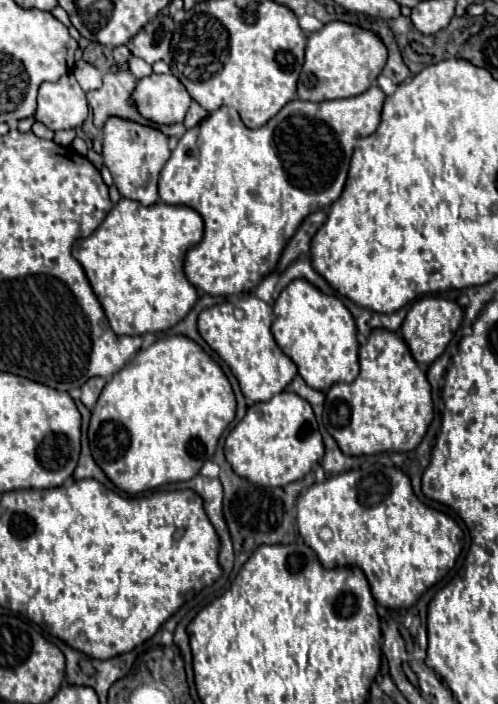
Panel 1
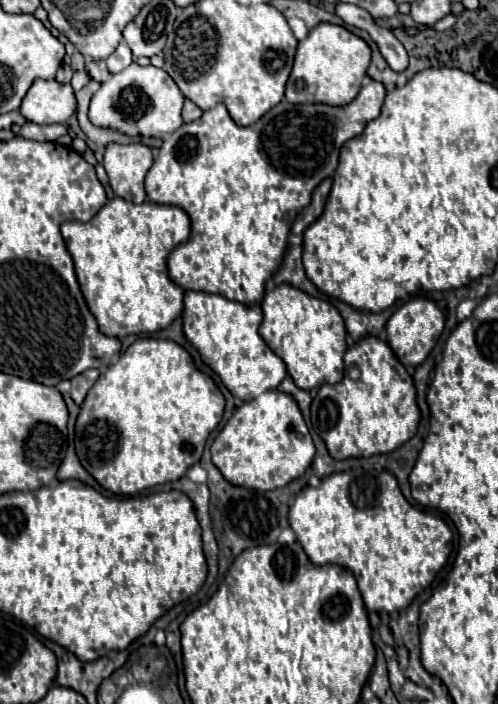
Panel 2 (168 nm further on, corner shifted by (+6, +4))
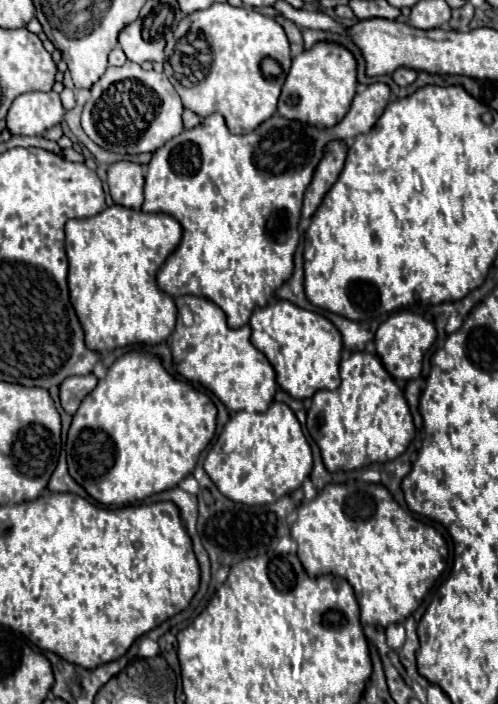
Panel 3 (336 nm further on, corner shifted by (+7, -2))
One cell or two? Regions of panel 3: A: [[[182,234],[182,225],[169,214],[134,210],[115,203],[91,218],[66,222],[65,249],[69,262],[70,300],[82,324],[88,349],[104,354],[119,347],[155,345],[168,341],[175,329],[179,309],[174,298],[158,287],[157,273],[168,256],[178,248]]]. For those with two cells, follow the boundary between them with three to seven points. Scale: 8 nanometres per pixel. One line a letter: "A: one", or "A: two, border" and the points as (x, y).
A: one

